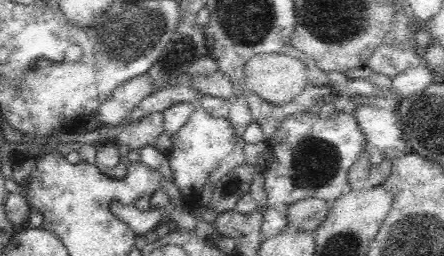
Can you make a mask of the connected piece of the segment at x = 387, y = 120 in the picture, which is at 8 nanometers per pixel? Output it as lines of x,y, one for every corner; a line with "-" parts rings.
359,105
357,123
365,133
367,145
377,151
385,151
387,161
403,157
407,149
403,129
399,125
399,113
391,113
371,105

